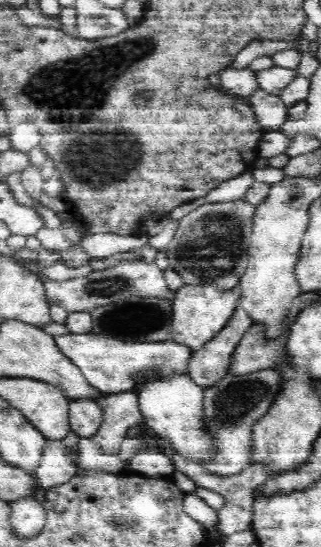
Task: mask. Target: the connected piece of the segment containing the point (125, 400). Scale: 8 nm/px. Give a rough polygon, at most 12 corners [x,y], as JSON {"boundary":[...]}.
{"boundary":[[136,392],[100,399],[103,423],[91,438],[119,454],[128,430],[145,436]]}

